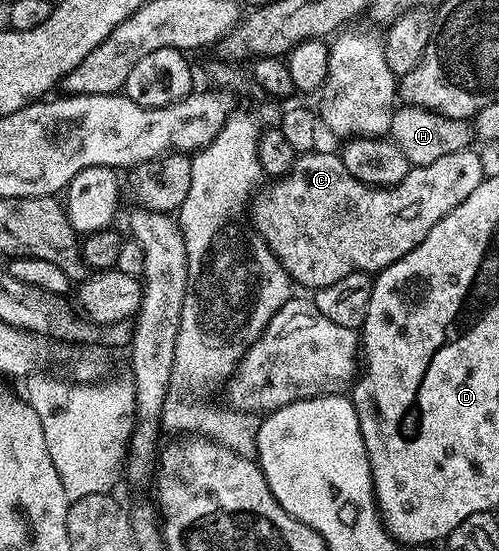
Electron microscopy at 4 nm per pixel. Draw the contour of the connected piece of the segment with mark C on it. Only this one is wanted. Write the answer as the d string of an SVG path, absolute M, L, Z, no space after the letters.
M318 148L311 153L299 153L289 173L279 177L271 190L263 189L253 199L252 224L291 279L297 285L299 282L316 291L328 284L336 284L336 280L352 272L380 271L412 252L412 248L416 248L420 240L424 240L424 236L428 236L428 232L432 232L432 228L456 208L456 204L464 204L464 200L472 196L483 177L478 150L467 148L440 156L440 160L432 164L413 167L395 186L366 186L344 168L337 153L325 154L322 148Z

